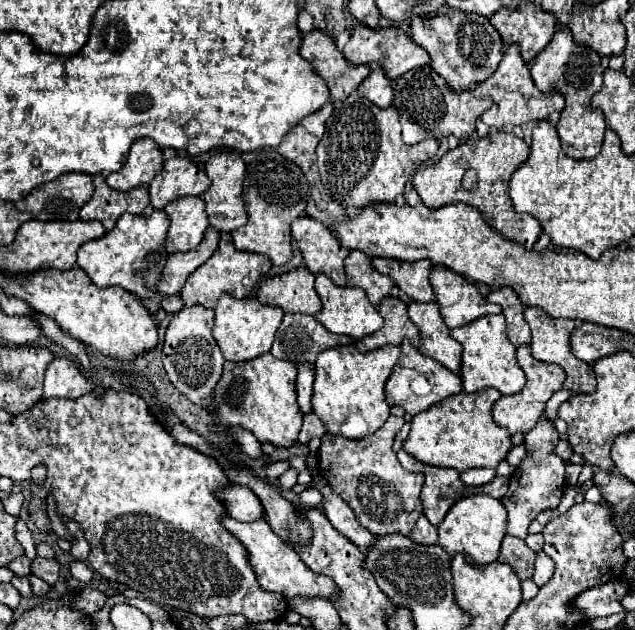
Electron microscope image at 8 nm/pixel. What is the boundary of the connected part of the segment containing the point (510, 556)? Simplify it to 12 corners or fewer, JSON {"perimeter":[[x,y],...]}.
{"perimeter":[[505,536],[499,560],[521,580],[533,576],[535,552],[515,536]]}

